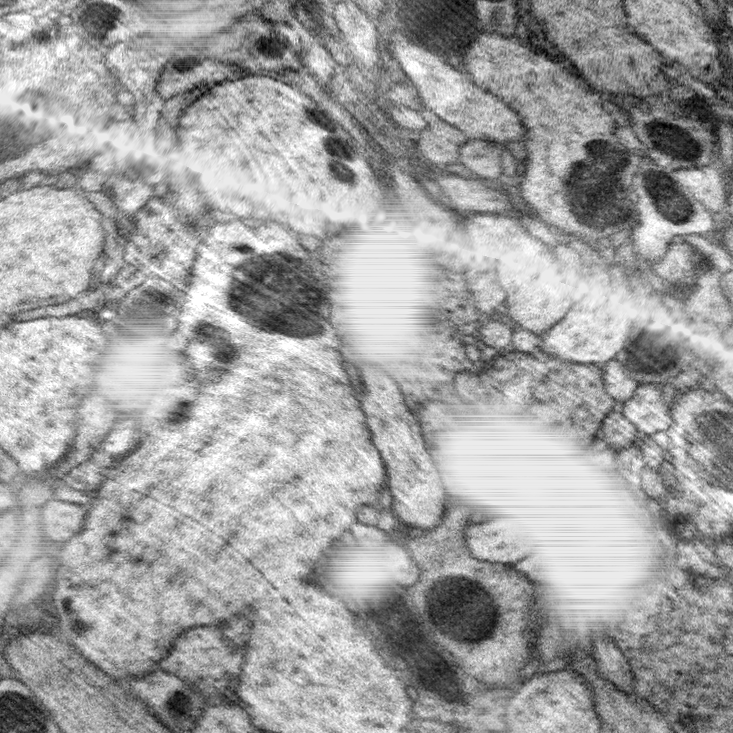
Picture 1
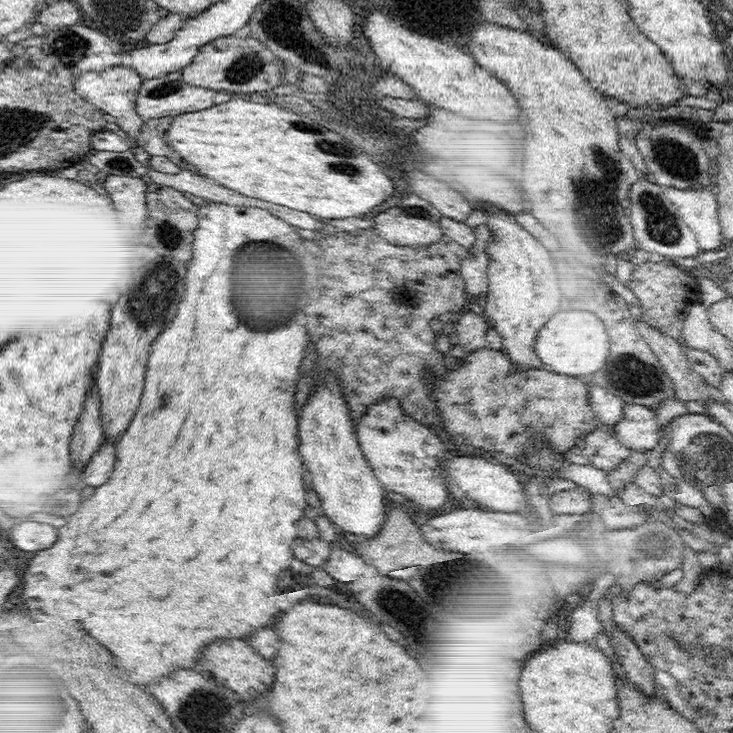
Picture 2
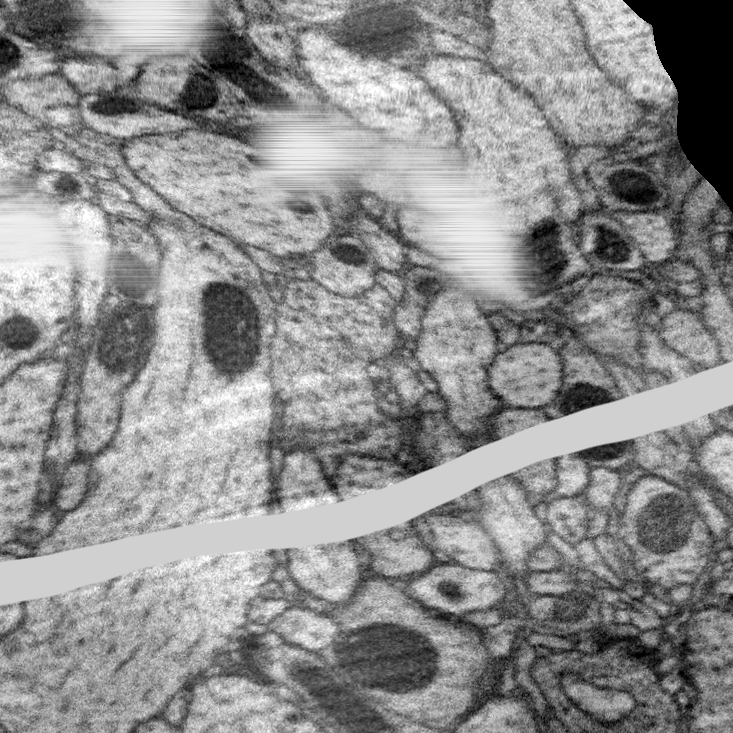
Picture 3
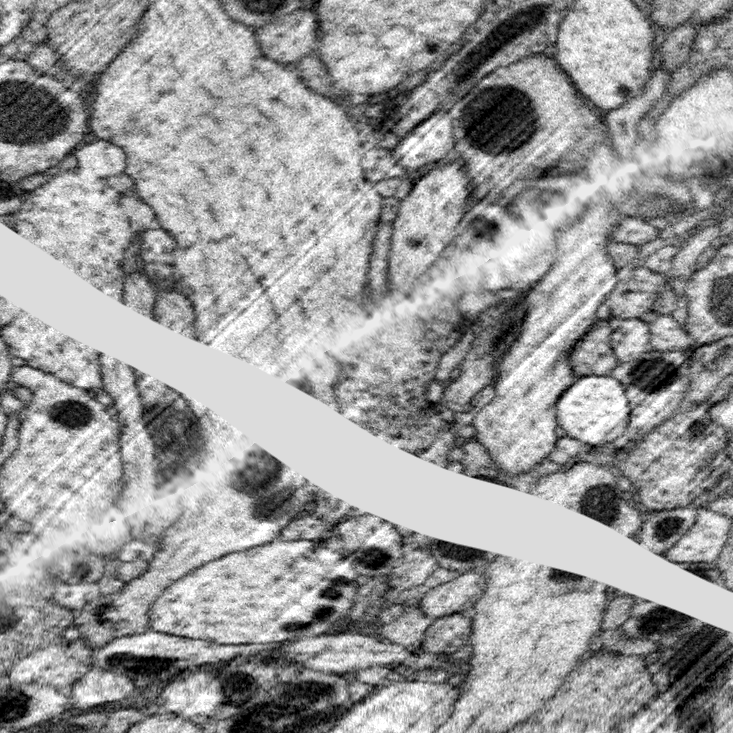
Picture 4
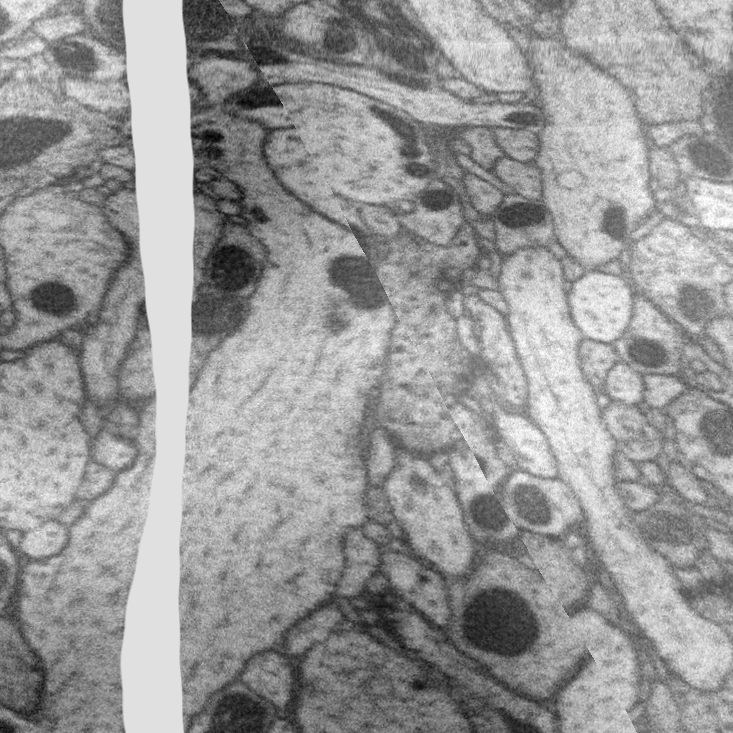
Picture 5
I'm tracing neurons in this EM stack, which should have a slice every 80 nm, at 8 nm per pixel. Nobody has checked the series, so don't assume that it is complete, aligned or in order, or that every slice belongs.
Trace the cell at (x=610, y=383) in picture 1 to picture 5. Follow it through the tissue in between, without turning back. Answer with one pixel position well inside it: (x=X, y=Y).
(x=624, y=384)

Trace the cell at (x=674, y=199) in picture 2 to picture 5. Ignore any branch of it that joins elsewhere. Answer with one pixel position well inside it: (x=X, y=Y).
(x=720, y=207)

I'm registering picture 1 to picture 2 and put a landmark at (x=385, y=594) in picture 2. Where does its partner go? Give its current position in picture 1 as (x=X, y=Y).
(x=383, y=601)

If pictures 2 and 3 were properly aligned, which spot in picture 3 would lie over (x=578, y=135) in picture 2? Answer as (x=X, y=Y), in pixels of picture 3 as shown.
(x=522, y=167)

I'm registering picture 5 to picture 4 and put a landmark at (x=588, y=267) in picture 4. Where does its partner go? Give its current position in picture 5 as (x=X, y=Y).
(x=583, y=449)

